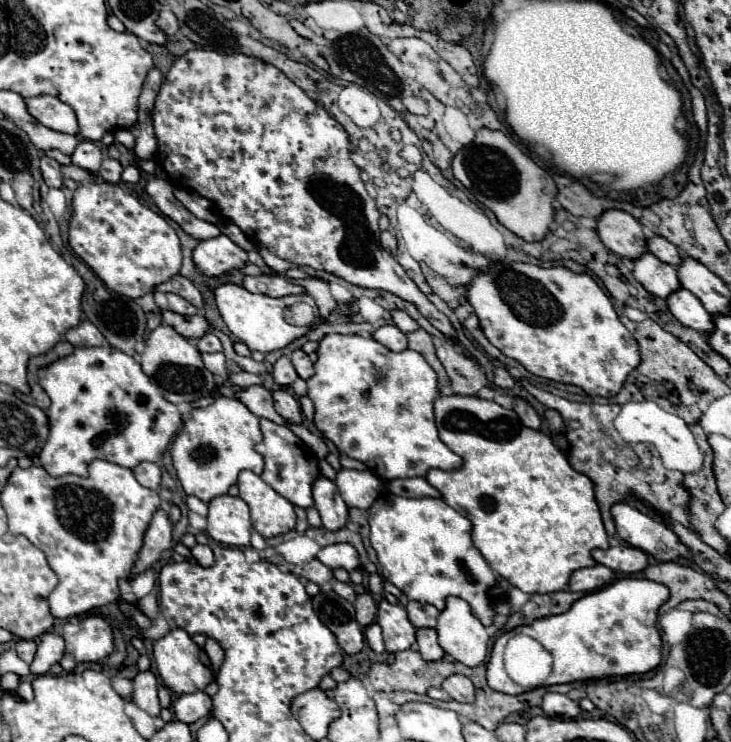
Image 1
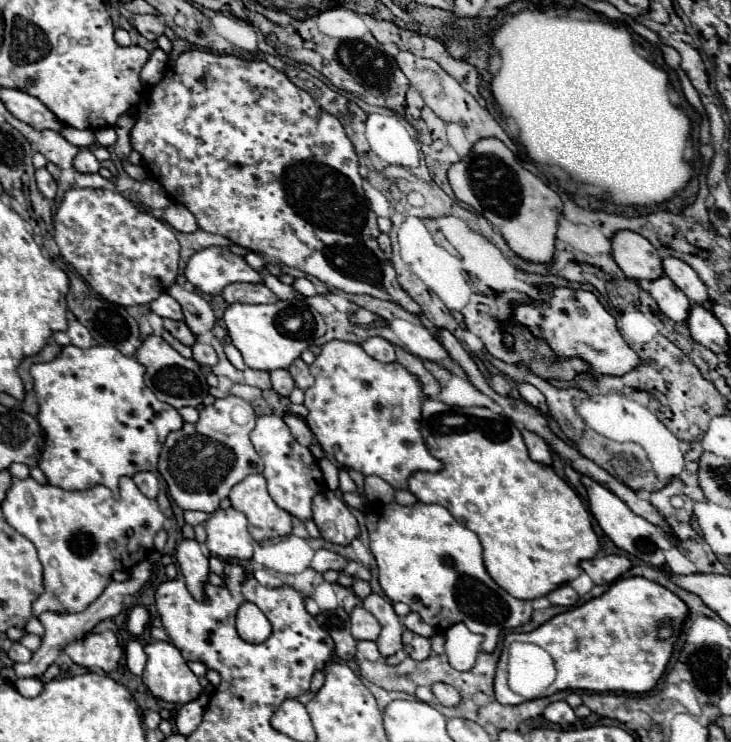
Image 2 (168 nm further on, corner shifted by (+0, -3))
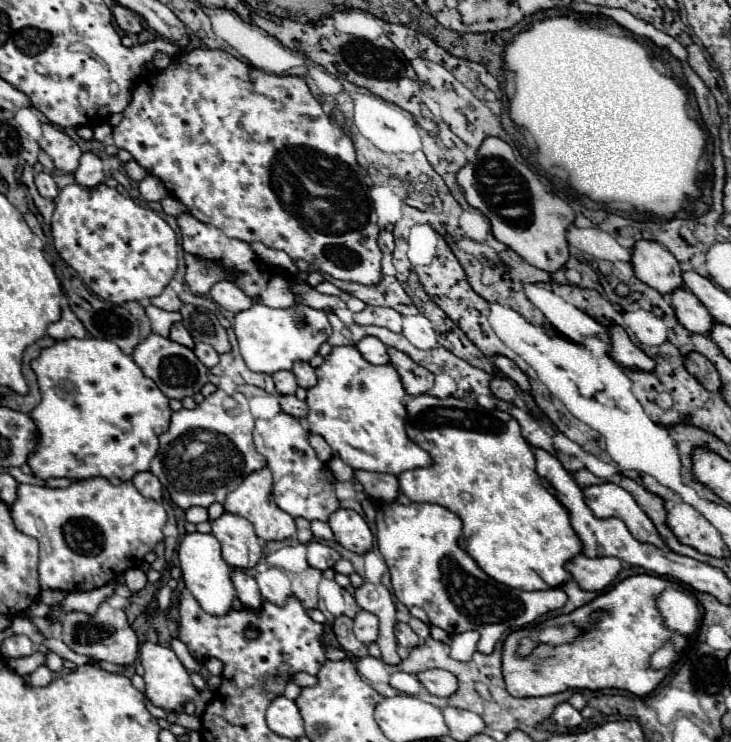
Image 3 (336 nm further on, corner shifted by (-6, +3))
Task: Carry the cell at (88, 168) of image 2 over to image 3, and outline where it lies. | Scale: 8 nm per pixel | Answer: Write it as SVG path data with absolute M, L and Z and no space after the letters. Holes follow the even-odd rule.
M85 152L75 170L75 182L81 186L87 186L87 188L93 188L93 186L101 184L103 180L105 180L105 174L103 174L101 158L93 152Z

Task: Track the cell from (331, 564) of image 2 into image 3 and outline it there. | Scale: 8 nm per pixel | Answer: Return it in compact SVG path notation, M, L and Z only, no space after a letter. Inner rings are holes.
M311 542L311 544L309 544L307 562L309 562L309 566L313 566L313 568L317 568L317 570L333 568L339 558L341 558L339 552L333 550L331 546L323 544L323 542Z

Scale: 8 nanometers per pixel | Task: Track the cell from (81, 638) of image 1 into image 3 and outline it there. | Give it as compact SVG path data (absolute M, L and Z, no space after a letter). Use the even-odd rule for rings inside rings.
M103 602L99 606L97 614L93 614L93 616L81 614L81 612L63 614L61 626L63 626L63 642L77 654L85 654L89 658L113 662L119 666L127 666L127 664L133 664L137 660L139 642L137 642L137 636L127 622L125 612L111 608L107 602Z

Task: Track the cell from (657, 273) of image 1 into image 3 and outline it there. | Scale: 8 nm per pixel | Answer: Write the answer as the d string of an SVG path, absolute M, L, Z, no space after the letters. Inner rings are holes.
M679 286L671 292L671 304L673 310L677 314L677 320L691 332L699 332L699 334L709 334L713 318L711 314L705 310L705 306L701 306L699 298L689 292L687 288Z

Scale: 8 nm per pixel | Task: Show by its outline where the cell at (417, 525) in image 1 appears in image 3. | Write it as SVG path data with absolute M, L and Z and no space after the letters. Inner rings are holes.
M399 502L377 504L377 544L389 566L391 586L399 602L421 606L431 624L443 628L447 634L477 630L481 634L479 652L491 654L503 632L525 628L541 614L559 610L567 602L561 588L547 588L541 592L511 590L487 576L467 550L459 546L463 534L461 518L441 504L413 502L403 506Z

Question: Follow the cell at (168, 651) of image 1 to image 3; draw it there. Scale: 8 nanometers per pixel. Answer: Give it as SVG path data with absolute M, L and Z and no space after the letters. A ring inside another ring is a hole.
M145 642L141 646L141 656L139 656L139 662L143 664L145 668L145 684L147 684L147 698L159 706L159 708L165 708L165 710L171 710L171 712L177 712L181 710L181 706L185 702L195 702L195 716L201 718L207 702L213 698L213 692L211 690L197 690L191 682L191 676L187 672L187 668L179 662L177 654L169 648L169 646L161 646L161 644L151 644L151 642Z

